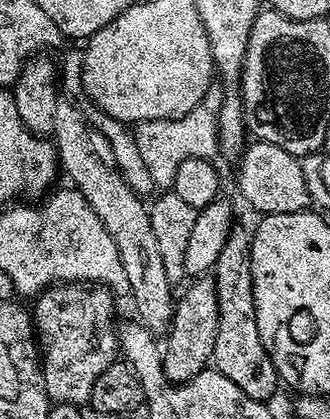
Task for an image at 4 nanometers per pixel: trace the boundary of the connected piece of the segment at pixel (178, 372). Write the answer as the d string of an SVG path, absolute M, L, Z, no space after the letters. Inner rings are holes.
M212 277L193 278L184 291L184 296L177 298L172 312L170 330L167 332L168 347L163 348L163 378L171 384L181 384L190 380L201 370L209 366L214 353L214 340L218 337L218 293L216 281Z

